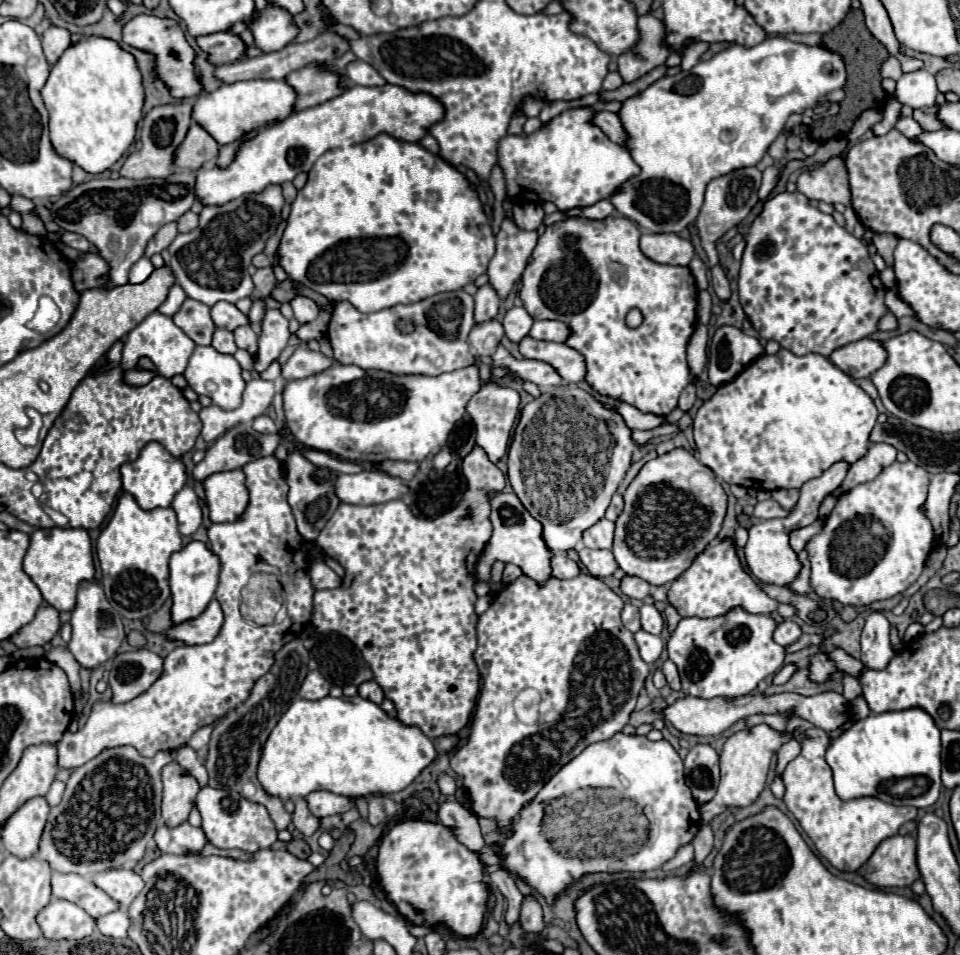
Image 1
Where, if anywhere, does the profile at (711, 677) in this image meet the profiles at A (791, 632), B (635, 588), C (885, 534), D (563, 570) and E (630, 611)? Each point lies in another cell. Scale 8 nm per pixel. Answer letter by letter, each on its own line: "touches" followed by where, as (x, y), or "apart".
A: touches (775, 640)
B: apart
C: apart
D: apart
E: apart

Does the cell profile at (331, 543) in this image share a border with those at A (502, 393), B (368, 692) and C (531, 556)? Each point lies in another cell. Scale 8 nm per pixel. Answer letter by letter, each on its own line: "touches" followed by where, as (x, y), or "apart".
A: touches (486, 453)
B: touches (380, 686)
C: touches (491, 525)

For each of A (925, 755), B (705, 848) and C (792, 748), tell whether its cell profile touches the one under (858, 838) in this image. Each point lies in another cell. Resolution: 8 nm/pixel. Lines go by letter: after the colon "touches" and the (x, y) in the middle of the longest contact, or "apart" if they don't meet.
A: touches (858, 797)
B: apart
C: touches (792, 759)

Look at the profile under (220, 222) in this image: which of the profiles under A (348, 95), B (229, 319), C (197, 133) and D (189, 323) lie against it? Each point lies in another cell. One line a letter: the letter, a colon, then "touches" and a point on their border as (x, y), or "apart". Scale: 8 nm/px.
A: touches (242, 195)
B: touches (222, 300)
C: apart
D: touches (198, 301)

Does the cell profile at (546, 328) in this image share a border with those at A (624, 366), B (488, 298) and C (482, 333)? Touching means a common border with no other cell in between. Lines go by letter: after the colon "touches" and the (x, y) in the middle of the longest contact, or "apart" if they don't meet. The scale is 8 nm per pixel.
A: touches (561, 321)
B: apart
C: apart

